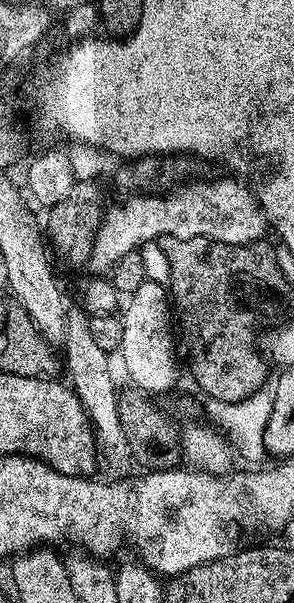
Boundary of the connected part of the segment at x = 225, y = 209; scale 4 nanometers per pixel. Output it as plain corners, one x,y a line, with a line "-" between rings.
216,177
211,181
188,181
176,187
171,199
151,199
148,194
136,193
117,207
105,210
100,228
94,237
90,258
93,272
108,273
126,253
139,249
144,243
159,241
163,235
179,239
213,239
216,243
242,245
263,240
270,224
255,195
243,182
232,177

